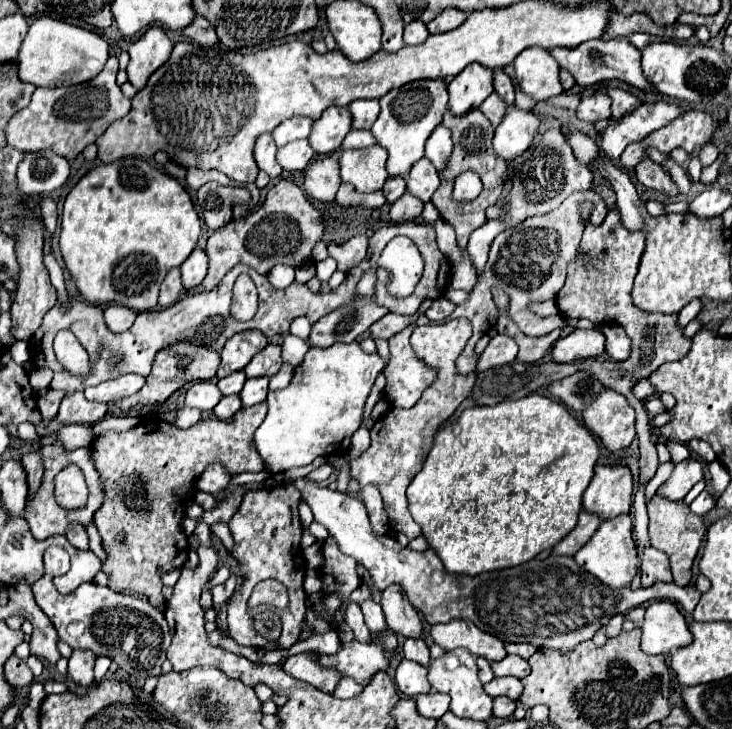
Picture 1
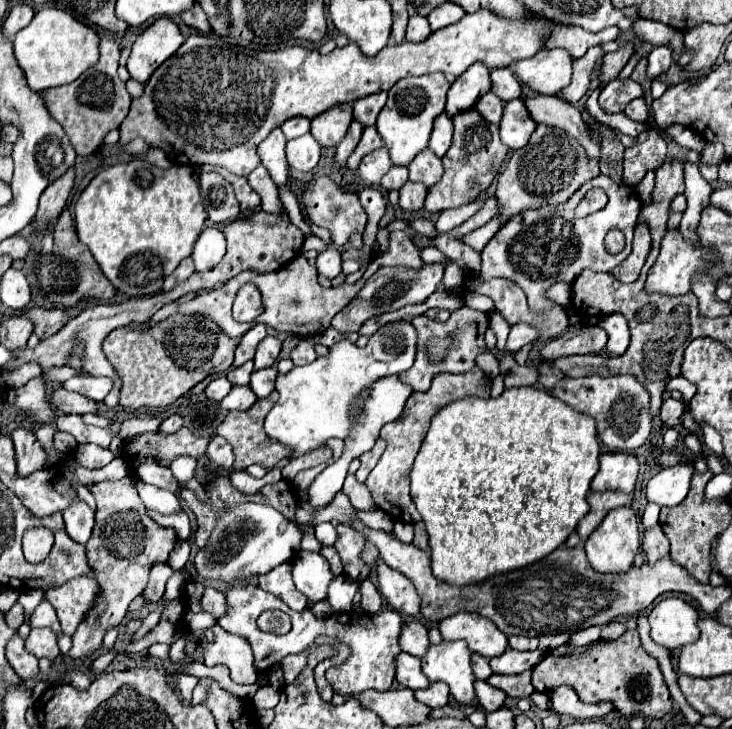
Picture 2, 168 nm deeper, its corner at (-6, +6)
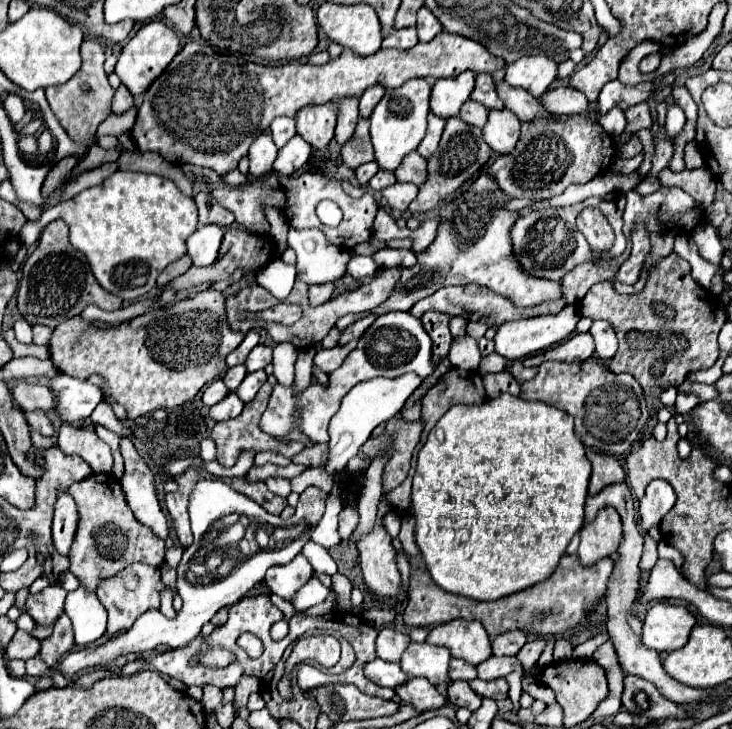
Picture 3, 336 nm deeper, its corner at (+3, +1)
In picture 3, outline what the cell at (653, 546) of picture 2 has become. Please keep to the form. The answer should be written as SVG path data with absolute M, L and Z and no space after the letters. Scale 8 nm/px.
M645 535L645 547L643 547L643 557L639 567L649 571L655 565L655 561L657 561L657 541L651 535Z

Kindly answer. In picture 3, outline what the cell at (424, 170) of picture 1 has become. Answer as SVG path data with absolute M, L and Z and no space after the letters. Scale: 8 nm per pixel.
M413 151L395 169L395 175L397 175L397 181L409 181L421 187L427 181L427 161Z

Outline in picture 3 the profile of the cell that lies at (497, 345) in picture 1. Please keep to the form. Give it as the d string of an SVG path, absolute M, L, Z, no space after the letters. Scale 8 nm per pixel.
M575 305L563 307L557 315L543 315L533 319L521 319L521 321L507 321L497 329L495 335L495 353L507 357L507 359L523 359L525 355L549 349L551 345L557 345L559 341L567 339L579 321L579 313Z

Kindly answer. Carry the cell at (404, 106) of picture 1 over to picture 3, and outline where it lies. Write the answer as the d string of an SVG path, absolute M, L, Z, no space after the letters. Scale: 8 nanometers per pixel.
M411 79L397 89L387 89L383 99L373 109L371 121L371 143L375 147L375 161L381 169L395 171L403 157L417 149L421 143L425 129L427 129L427 115L429 115L429 95L431 85L425 79Z

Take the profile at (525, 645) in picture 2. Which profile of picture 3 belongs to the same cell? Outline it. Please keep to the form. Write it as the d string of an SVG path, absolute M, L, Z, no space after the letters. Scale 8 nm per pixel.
M507 631L493 641L493 655L517 655L525 643L527 643L525 633Z

